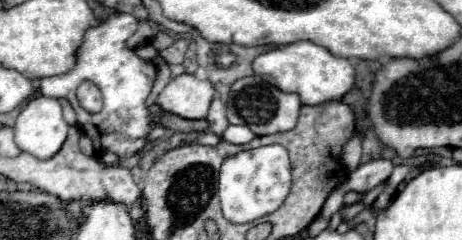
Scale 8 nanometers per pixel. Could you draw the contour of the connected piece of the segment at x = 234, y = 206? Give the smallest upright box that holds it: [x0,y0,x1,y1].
[219,146,291,224]

